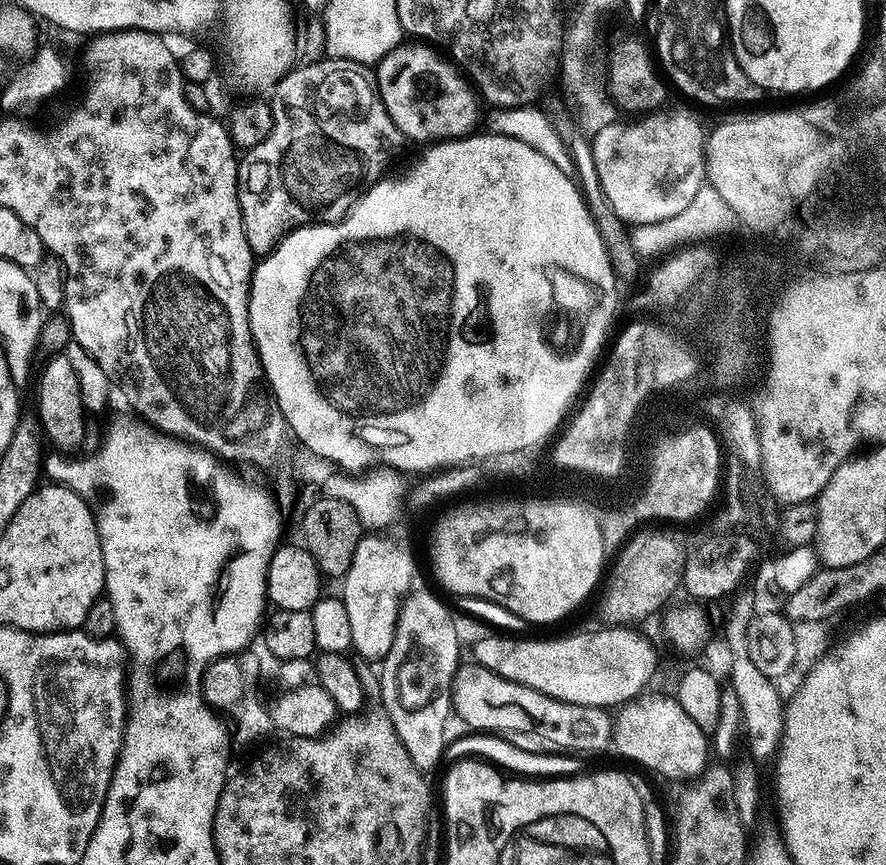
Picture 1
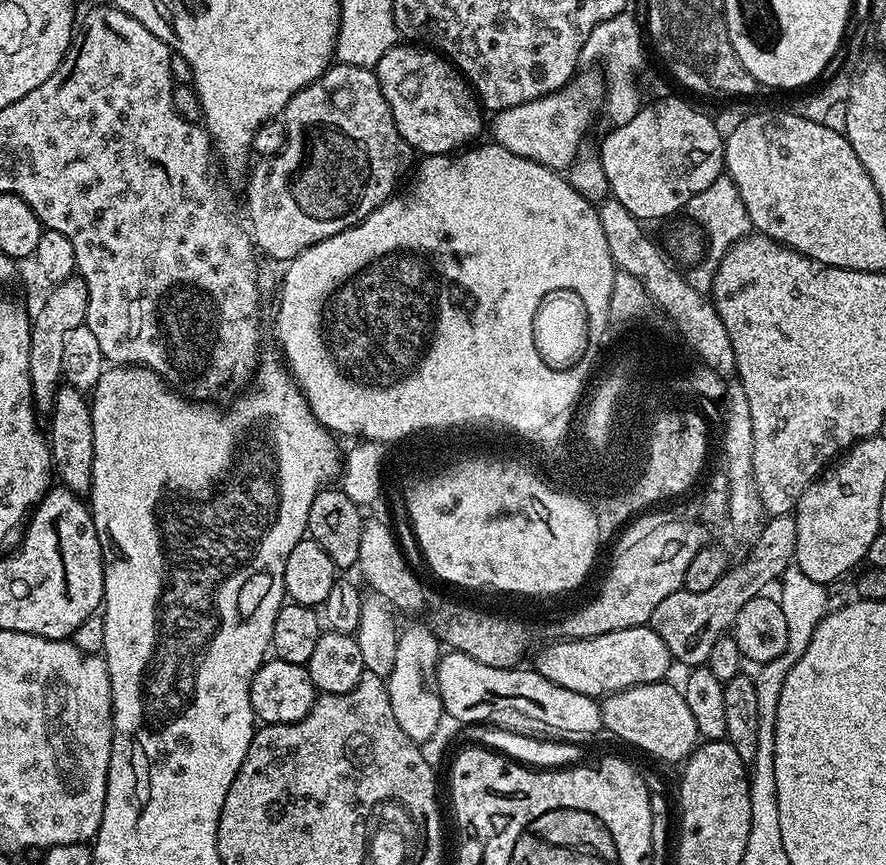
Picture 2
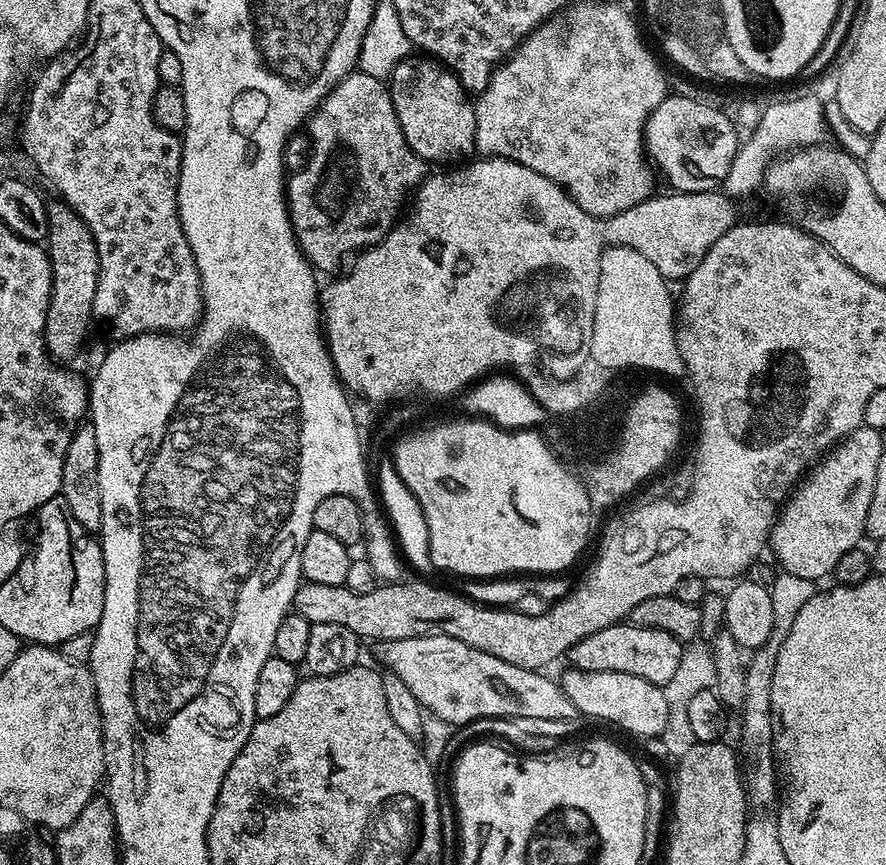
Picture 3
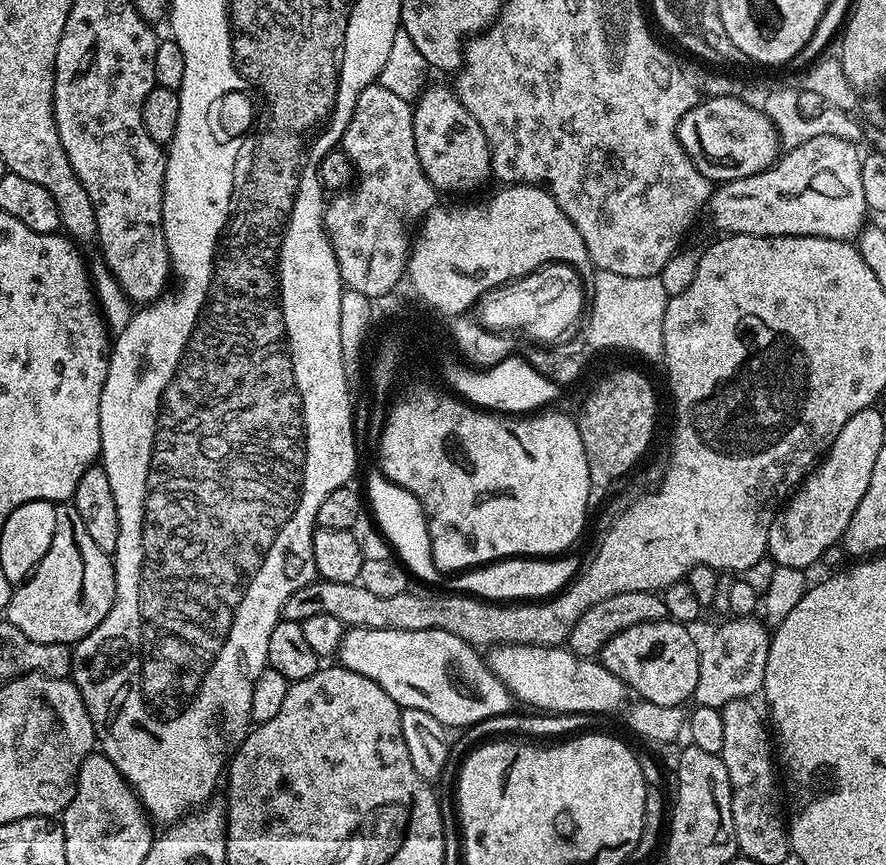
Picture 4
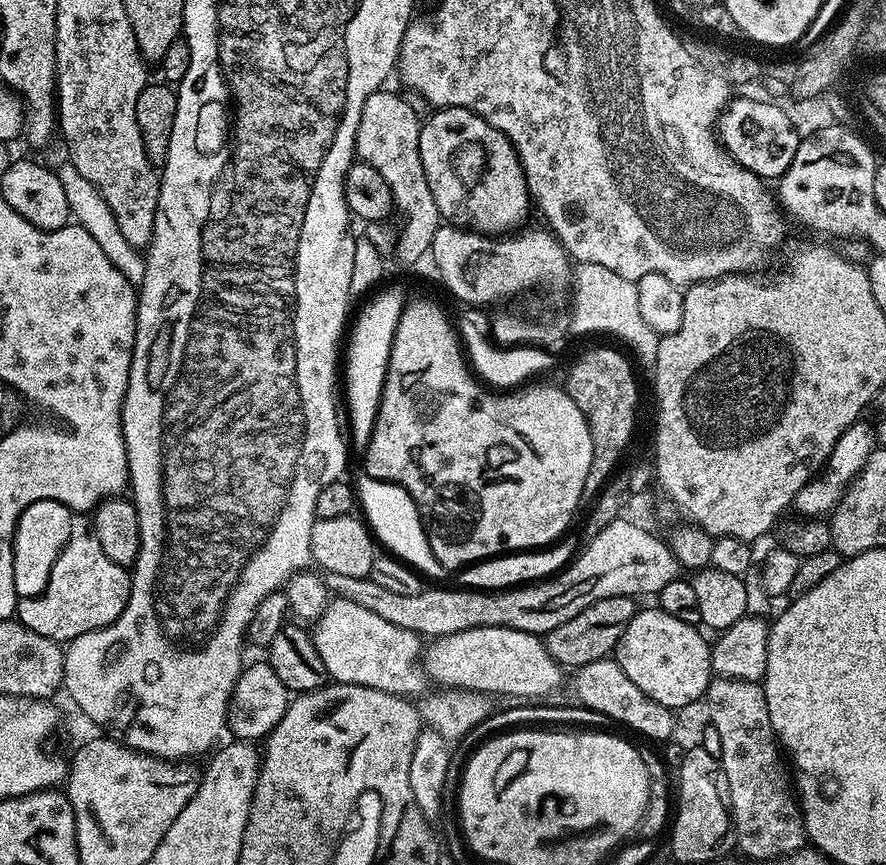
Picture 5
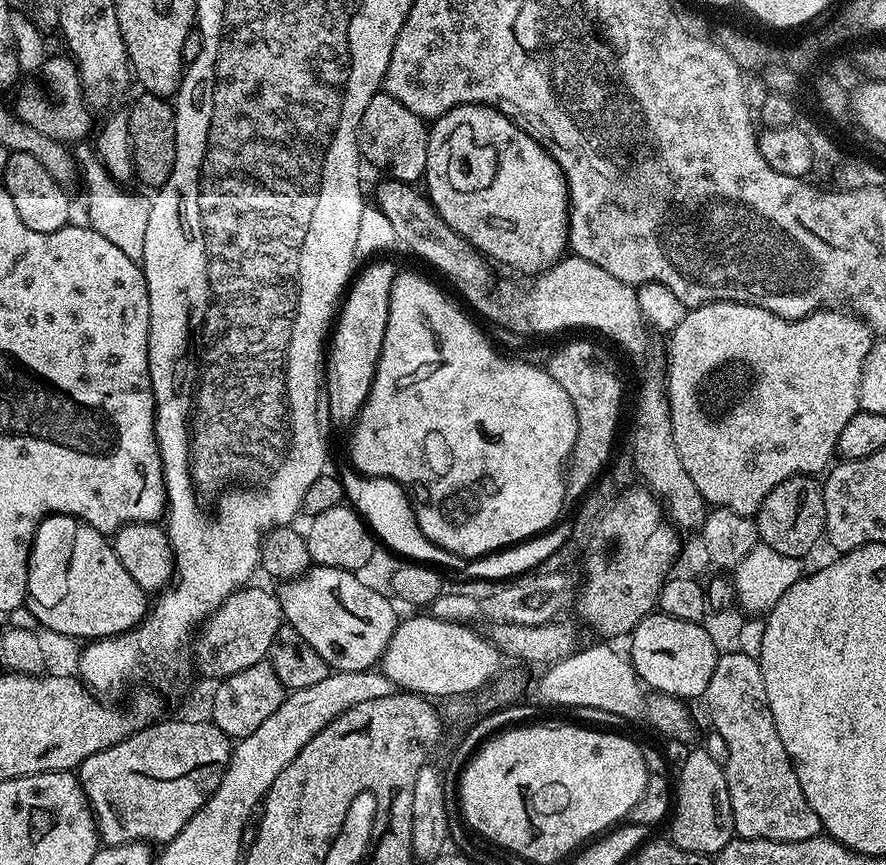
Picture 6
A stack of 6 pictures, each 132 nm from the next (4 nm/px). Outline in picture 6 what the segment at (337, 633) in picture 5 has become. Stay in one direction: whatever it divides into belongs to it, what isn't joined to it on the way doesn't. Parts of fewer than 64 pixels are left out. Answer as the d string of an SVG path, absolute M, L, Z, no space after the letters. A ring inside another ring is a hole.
M318 564L295 580L283 581L278 588L287 627L298 630L298 634L302 634L302 638L306 638L306 642L310 642L310 646L318 650L318 654L327 662L329 669L337 672L376 668L381 663L386 646L398 623L397 605L387 595L384 597L378 589L371 588L366 581L359 580L360 578L357 573L350 570L338 570L334 566Z

